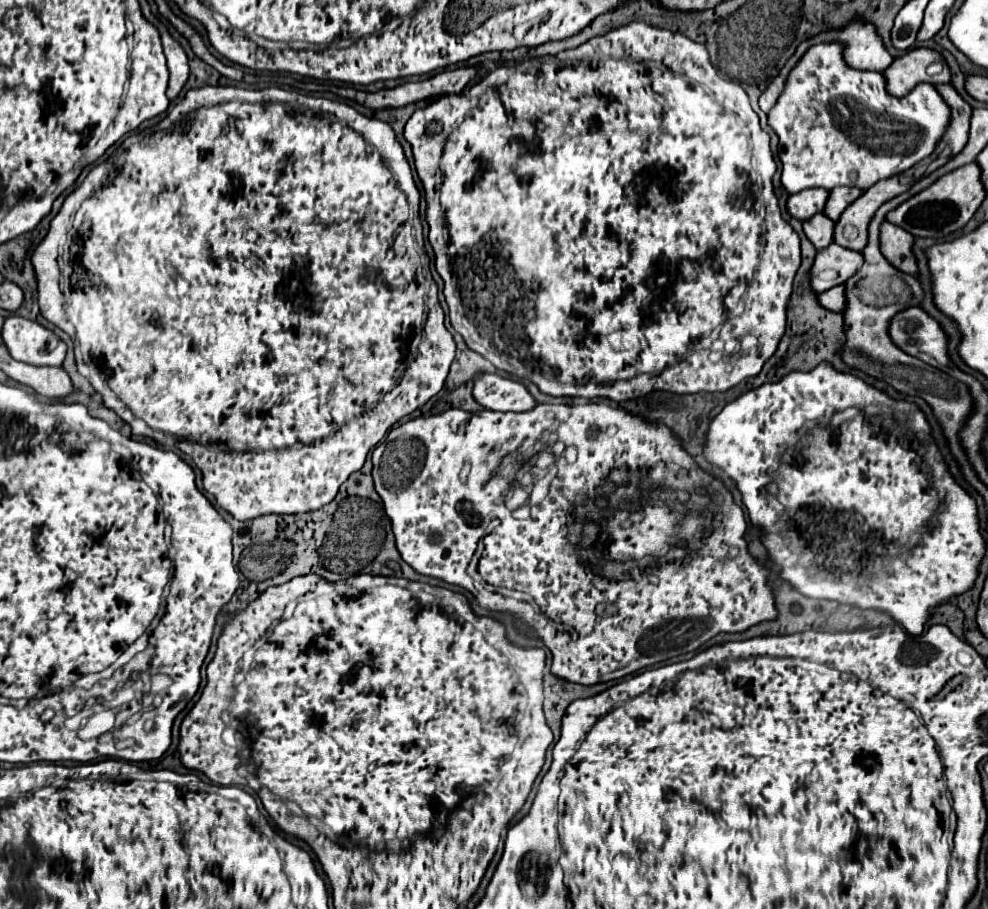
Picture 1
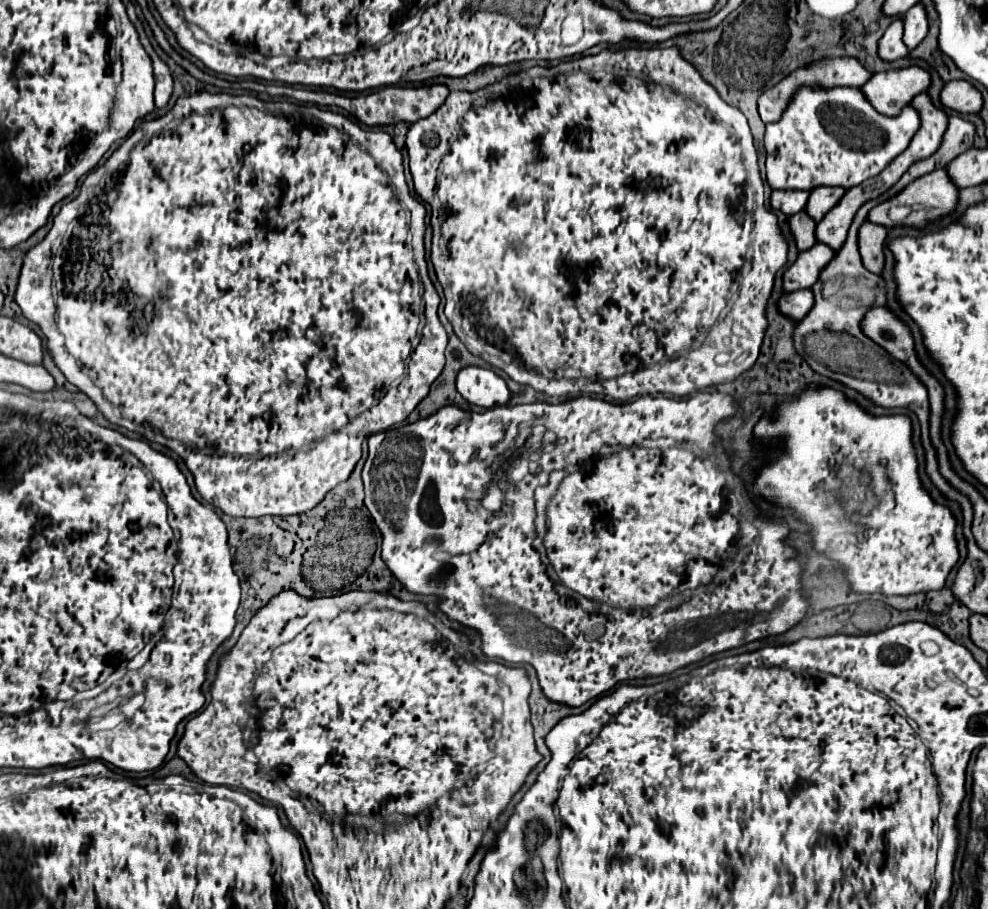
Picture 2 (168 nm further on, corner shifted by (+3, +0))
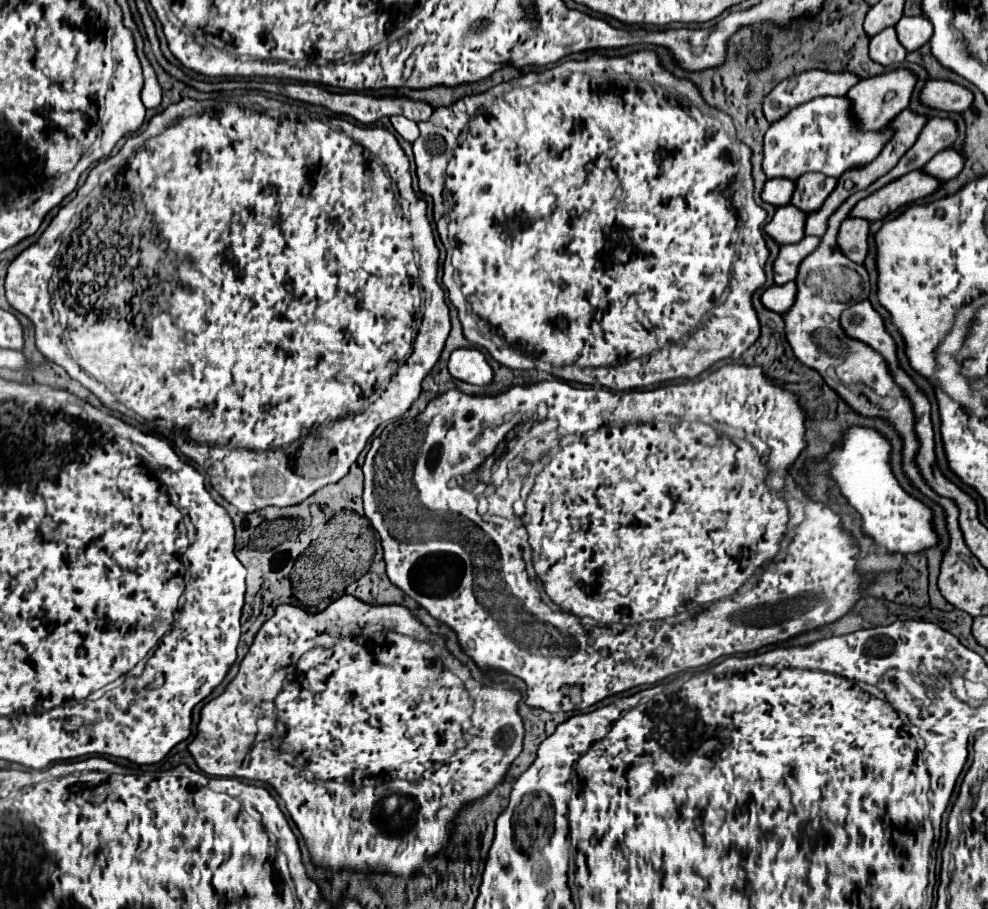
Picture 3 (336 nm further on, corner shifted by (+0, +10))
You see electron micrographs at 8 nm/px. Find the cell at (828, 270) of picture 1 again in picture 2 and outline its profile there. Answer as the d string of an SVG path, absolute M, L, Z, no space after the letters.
M816 242L808 250L800 252L796 262L790 268L786 268L786 272L782 276L784 292L810 288L818 280L820 270L832 260L832 256L834 256L834 250L820 242Z

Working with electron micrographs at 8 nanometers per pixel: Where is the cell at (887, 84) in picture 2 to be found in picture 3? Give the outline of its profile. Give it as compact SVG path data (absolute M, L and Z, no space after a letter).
M897 68L897 70L885 72L885 74L877 74L877 76L859 80L847 92L847 96L851 96L851 100L855 104L855 116L859 116L859 120L863 120L863 128L883 128L889 122L893 122L895 116L909 106L915 84L917 84L915 72L911 72L907 68Z

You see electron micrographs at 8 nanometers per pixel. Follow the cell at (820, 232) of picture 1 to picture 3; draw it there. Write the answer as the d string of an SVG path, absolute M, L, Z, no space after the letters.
M793 204L779 206L773 220L765 226L765 232L779 244L793 244L805 238L805 220L807 214Z

